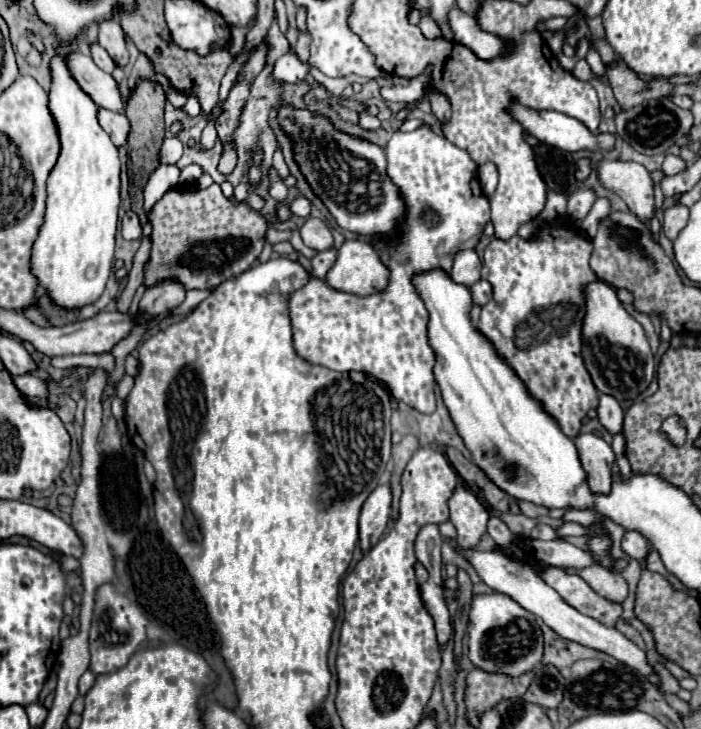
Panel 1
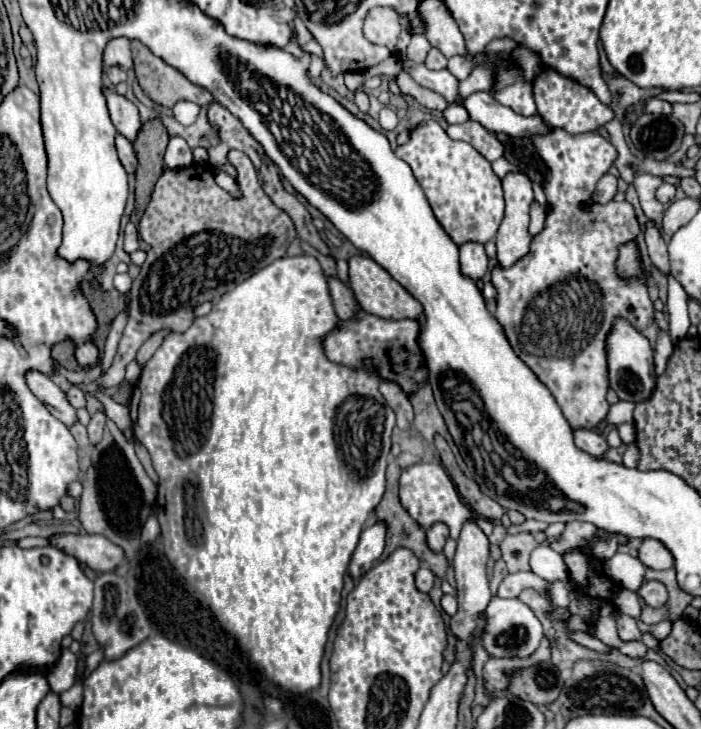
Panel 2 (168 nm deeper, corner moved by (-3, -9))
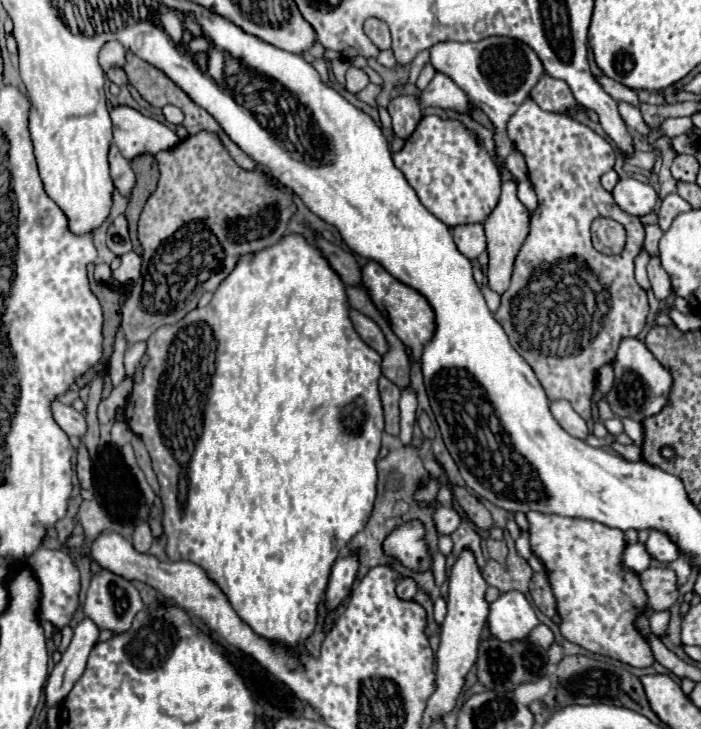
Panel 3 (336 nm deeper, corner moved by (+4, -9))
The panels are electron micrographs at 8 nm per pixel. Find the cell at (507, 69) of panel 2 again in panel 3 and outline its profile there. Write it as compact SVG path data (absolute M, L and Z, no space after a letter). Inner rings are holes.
M528 98L510 118L508 136L524 154L528 178L538 194L538 206L530 214L530 234L516 256L510 288L502 294L502 304L494 318L508 334L514 350L530 364L546 396L550 400L568 400L584 420L590 420L592 392L598 368L616 358L620 340L638 336L646 324L646 292L634 278L634 258L644 244L644 226L640 218L622 212L616 206L612 194L600 186L600 176L614 168L616 152L612 144L598 136L592 128L566 114L544 112L532 98ZM600 216L618 220L626 228L628 242L622 254L606 256L594 250L590 240L590 224Z

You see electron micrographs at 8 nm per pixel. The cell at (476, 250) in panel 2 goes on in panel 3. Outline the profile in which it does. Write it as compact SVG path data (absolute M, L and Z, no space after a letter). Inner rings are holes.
M460 224L452 228L452 236L458 250L470 260L478 258L478 254L486 250L486 236L482 224Z

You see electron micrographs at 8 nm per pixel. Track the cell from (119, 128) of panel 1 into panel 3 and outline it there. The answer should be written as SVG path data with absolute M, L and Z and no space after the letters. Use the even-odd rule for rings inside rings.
M114 144L110 146L108 162L110 162L110 176L112 176L112 182L114 182L114 188L122 196L130 196L130 192L136 184L136 178L134 178L134 172L130 168L130 162L120 154L120 150Z

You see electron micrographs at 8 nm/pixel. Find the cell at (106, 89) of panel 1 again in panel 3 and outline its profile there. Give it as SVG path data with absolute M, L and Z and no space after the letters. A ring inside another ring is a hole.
M112 108L110 118L114 126L114 144L120 148L126 160L134 160L142 154L156 154L180 142L174 130L160 124L158 120L142 116L134 108Z

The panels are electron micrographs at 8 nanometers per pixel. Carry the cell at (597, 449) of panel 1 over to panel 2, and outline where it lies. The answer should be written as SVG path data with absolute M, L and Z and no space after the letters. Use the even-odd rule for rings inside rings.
M577 430L573 432L575 434L575 446L581 448L583 452L595 456L595 458L603 458L605 452L609 450L609 444L607 440L597 434L597 432L591 432L591 430Z

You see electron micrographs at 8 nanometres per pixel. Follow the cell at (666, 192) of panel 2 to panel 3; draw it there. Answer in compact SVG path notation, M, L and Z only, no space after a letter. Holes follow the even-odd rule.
M624 178L612 190L614 202L632 216L646 216L656 206L656 192L648 182L640 182L636 178Z

